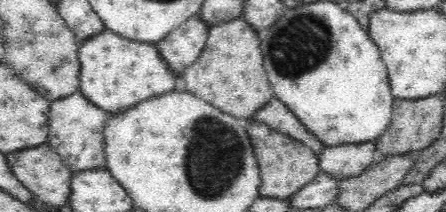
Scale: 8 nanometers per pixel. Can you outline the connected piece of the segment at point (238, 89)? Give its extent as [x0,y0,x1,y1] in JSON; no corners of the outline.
[181,16,273,119]

